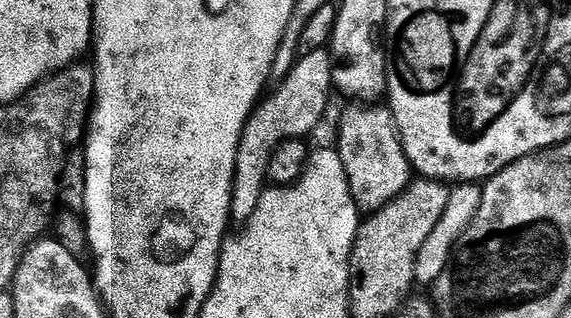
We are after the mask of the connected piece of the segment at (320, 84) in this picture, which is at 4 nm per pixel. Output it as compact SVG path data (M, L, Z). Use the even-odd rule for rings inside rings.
M319 48L305 52L294 64L291 71L277 85L276 91L271 93L257 106L252 117L247 121L243 129L242 139L239 141L238 155L250 155L252 161L270 161L273 151L282 142L290 138L305 138L308 133L314 130L320 123L330 99L330 91L333 92L332 75L334 66L329 50Z

